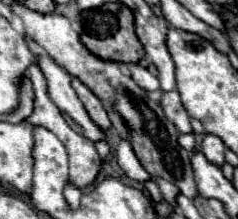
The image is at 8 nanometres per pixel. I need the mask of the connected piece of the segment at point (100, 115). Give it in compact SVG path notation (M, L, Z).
M72 79L72 85L74 85L74 91L78 93L78 99L82 101L82 105L86 105L86 111L90 115L90 119L102 129L102 131L108 131L110 129L110 119L102 107L102 103L98 101L98 97L86 87L82 85L78 79Z

